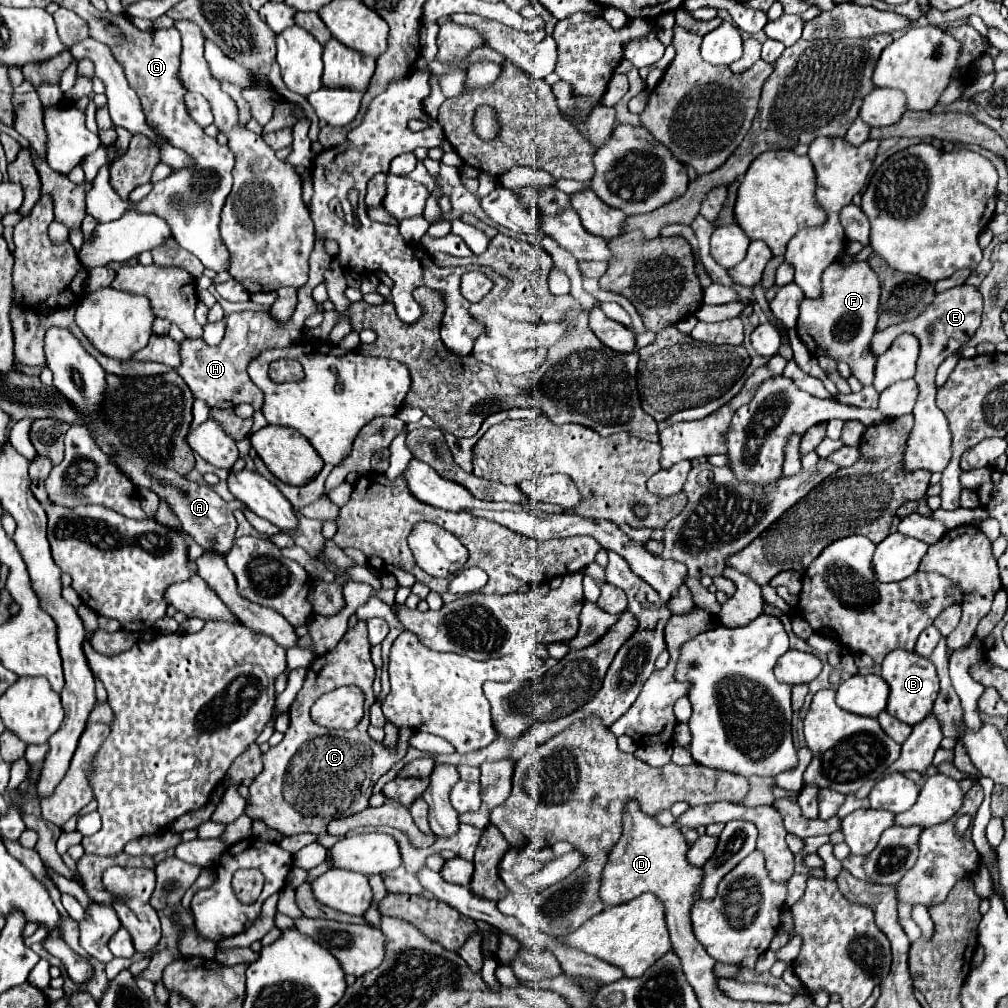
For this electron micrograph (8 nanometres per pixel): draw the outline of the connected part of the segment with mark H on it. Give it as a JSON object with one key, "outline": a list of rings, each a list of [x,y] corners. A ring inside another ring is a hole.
{"outline":[[[309,271],[309,281],[297,291],[299,303],[289,323],[275,321],[267,311],[261,313],[243,311],[243,313],[231,313],[227,317],[227,333],[221,339],[221,343],[215,347],[205,345],[203,339],[181,341],[181,367],[175,371],[189,385],[195,399],[205,399],[209,407],[217,407],[217,409],[237,407],[241,403],[251,403],[255,409],[261,409],[263,391],[247,375],[247,365],[255,359],[257,353],[261,353],[267,347],[287,347],[303,341],[303,333],[301,333],[303,319],[315,313],[315,301],[311,301],[311,277],[321,277],[321,275]]]}

